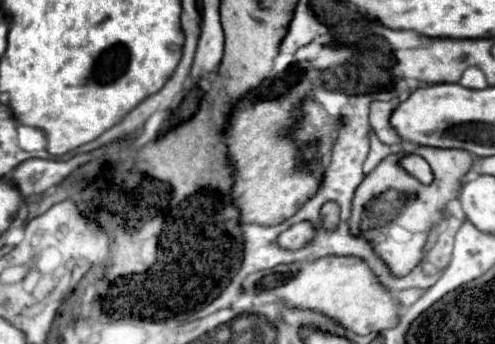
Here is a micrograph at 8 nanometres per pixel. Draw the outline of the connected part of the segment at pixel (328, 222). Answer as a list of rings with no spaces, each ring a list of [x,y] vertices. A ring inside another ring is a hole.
[[[329,204],[329,208],[325,208],[323,214],[325,214],[325,218],[323,218],[325,228],[329,226],[329,230],[333,230],[331,226],[337,226],[337,222],[339,222],[339,206],[337,204]]]

